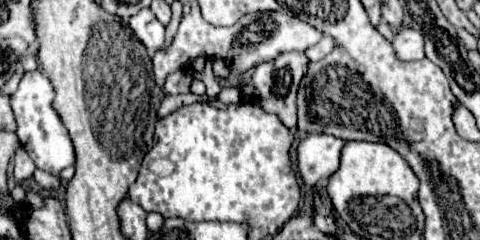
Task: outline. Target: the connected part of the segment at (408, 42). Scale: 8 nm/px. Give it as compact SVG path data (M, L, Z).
M407 27L407 29L401 29L397 35L395 35L395 41L393 41L393 49L397 53L399 59L403 61L415 61L415 59L423 59L425 57L425 39L419 31Z

